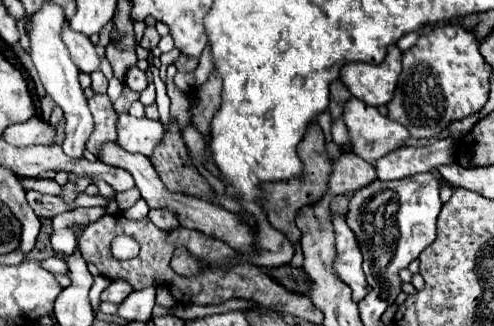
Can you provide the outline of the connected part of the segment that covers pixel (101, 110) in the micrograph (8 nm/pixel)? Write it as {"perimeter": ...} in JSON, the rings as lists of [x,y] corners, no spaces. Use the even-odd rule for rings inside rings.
{"perimeter":[[[95,94],[95,98],[87,100],[91,116],[93,116],[93,132],[87,140],[87,150],[97,154],[99,144],[107,140],[117,140],[117,114],[107,98],[107,94]]]}

